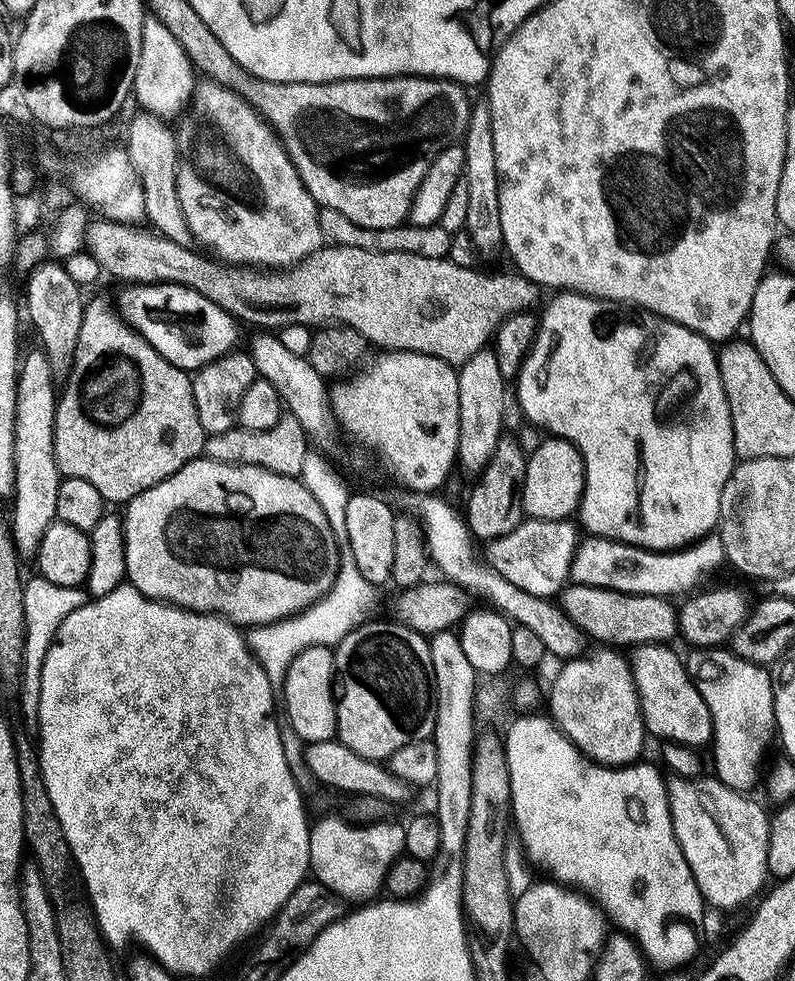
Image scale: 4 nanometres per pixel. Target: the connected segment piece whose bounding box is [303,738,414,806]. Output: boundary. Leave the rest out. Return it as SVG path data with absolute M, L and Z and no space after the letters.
M333 738L314 742L313 744L305 743L304 747L304 764L308 767L308 772L320 784L325 784L328 788L337 788L340 792L349 792L355 798L371 798L382 800L387 805L404 804L411 798L414 793L413 785L402 782L389 769L378 760L367 760L358 754L354 754L345 744Z

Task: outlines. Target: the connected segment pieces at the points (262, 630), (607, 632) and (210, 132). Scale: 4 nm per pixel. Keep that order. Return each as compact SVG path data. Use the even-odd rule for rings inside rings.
M341 555L340 570L336 574L336 581L332 583L332 589L325 596L315 600L309 608L303 608L287 620L249 627L246 632L248 649L266 672L268 681L274 686L283 685L286 670L290 670L290 662L294 662L294 658L302 654L302 650L323 644L335 646L343 636L350 634L350 630L365 623L376 604L376 592L377 585L366 582L366 578L358 574L358 566L354 566L351 555Z
M569 583L559 593L558 603L561 610L574 622L574 626L584 631L585 637L592 639L593 636L594 639L600 640L596 642L606 646L668 644L672 639L675 641L678 636L677 605L671 599L662 596L647 596Z
M207 78L201 79L193 87L192 98L188 101L179 117L178 125L174 135L176 137L176 151L178 159L176 161L176 189L178 190L178 206L182 206L182 214L186 218L186 226L190 230L193 241L201 249L215 254L223 263L229 266L255 266L261 270L279 270L281 268L291 268L300 260L305 260L309 254L318 251L325 243L322 230L318 226L320 208L314 202L314 198L306 190L298 170L294 166L292 159L286 154L282 142L276 137L276 131L262 119L259 112L240 95L239 92L228 88L225 84L218 83L217 80Z

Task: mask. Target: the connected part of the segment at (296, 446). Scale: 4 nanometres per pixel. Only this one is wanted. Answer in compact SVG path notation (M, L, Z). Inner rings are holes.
M291 414L281 415L280 421L270 430L246 430L233 426L229 432L217 436L208 436L204 441L203 455L209 460L223 464L245 464L270 470L274 474L299 477L302 465L306 463L306 454L310 450L310 437L302 430L302 422Z

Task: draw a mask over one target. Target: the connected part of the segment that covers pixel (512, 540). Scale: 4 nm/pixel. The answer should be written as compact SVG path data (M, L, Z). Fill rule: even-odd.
M525 519L510 534L491 541L489 548L492 549L486 555L486 563L498 574L502 574L506 582L514 582L514 586L526 590L526 594L555 597L570 580L571 562L578 543L576 532L577 525L571 519Z

